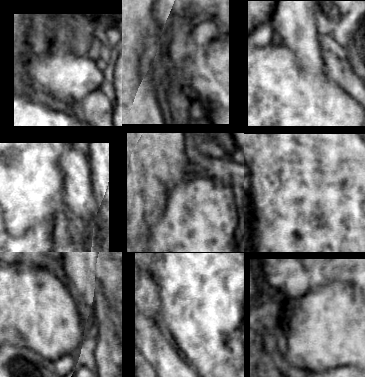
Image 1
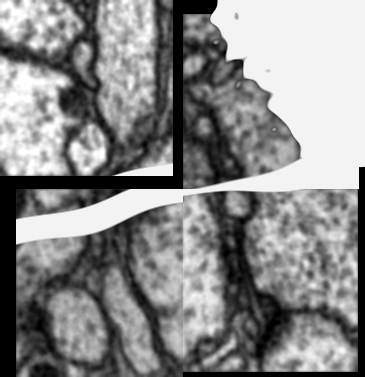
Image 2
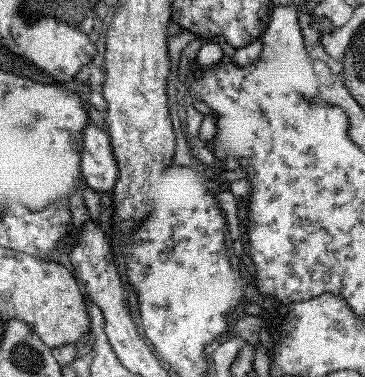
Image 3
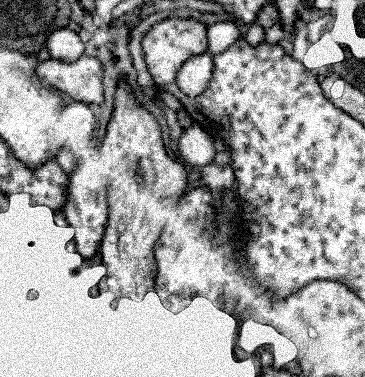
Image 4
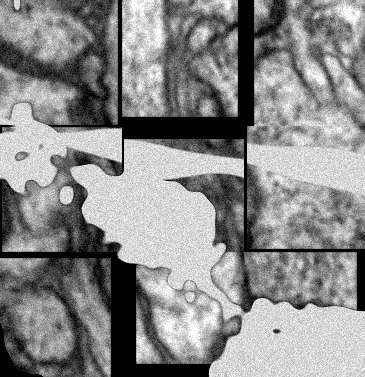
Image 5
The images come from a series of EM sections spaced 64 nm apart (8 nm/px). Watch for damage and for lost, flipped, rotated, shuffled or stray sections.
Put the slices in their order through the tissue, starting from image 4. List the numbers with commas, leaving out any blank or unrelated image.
4, 1, 3, 5, 2

